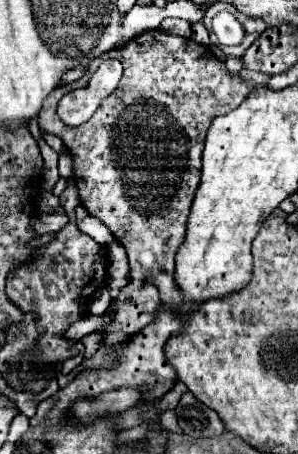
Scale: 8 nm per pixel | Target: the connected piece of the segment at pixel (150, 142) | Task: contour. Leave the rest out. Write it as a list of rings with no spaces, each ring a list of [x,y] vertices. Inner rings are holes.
[[[150,30],[138,38],[132,38],[126,46],[110,50],[102,58],[90,62],[84,78],[56,88],[42,104],[38,114],[40,130],[58,136],[74,154],[74,182],[78,186],[82,206],[90,212],[90,216],[102,220],[114,238],[126,248],[130,260],[130,276],[134,280],[152,282],[160,290],[160,298],[166,302],[166,306],[174,308],[182,304],[182,296],[178,294],[178,286],[174,282],[174,254],[186,236],[186,220],[200,182],[206,132],[216,116],[238,108],[244,98],[250,96],[254,86],[258,84],[252,80],[242,80],[240,74],[228,72],[224,62],[220,62],[210,48],[196,44],[190,38],[172,36],[162,30]],[[106,56],[120,60],[124,66],[124,76],[118,88],[100,102],[98,110],[88,122],[76,128],[66,126],[56,114],[60,98],[76,88],[84,88],[96,68],[106,60]]]

